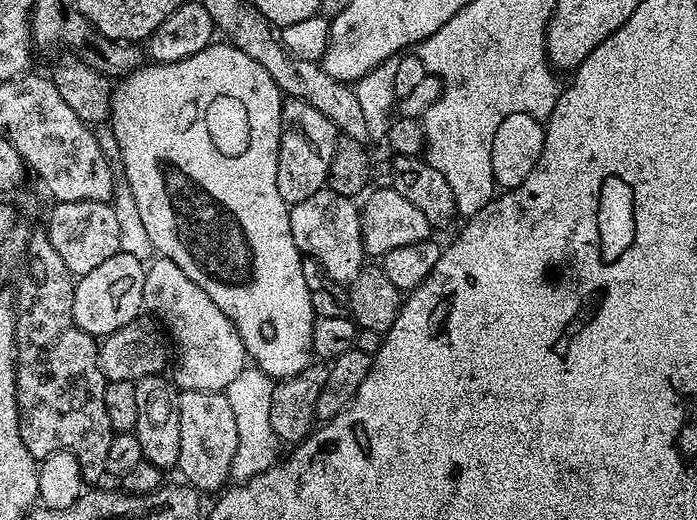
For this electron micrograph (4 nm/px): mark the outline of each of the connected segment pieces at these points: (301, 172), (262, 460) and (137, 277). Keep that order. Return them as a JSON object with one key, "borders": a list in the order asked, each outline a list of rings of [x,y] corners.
{"borders":[[[[288,98],[283,101],[278,150],[278,194],[282,194],[288,205],[306,202],[310,194],[318,194],[327,185],[337,139],[334,122],[330,122],[322,110],[314,110],[314,106],[305,100]]],[[[245,366],[242,374],[238,374],[238,378],[234,378],[226,390],[230,410],[234,410],[234,422],[238,426],[238,450],[234,450],[234,462],[230,462],[230,477],[236,484],[244,484],[278,463],[282,444],[274,434],[274,426],[270,426],[273,387],[272,377],[261,368]]],[[[118,251],[114,258],[106,258],[102,266],[79,277],[75,281],[71,301],[73,324],[93,338],[103,338],[114,334],[114,330],[122,330],[126,322],[135,320],[144,308],[142,286],[145,267],[145,261],[134,258],[134,254]]]]}

